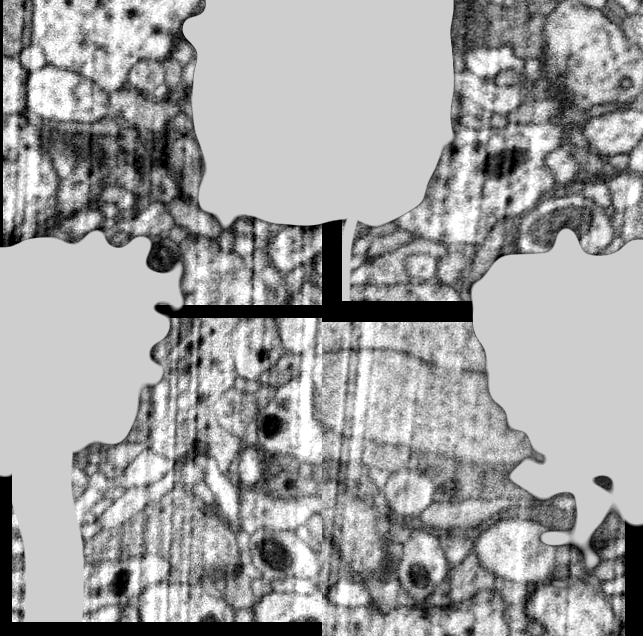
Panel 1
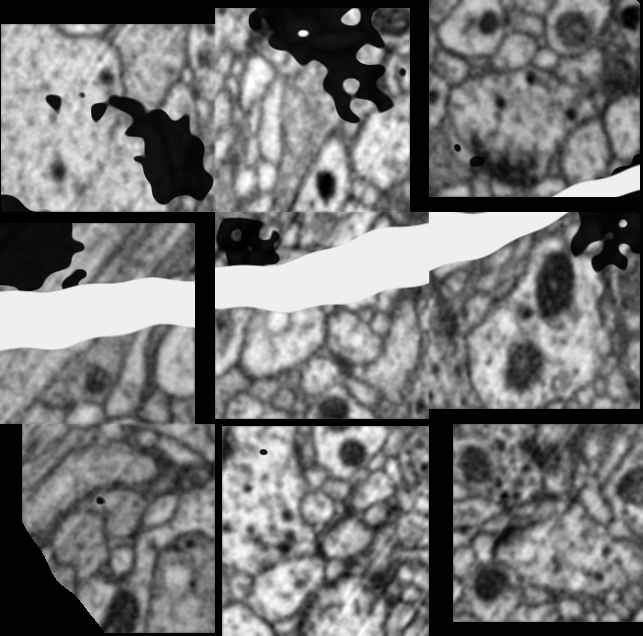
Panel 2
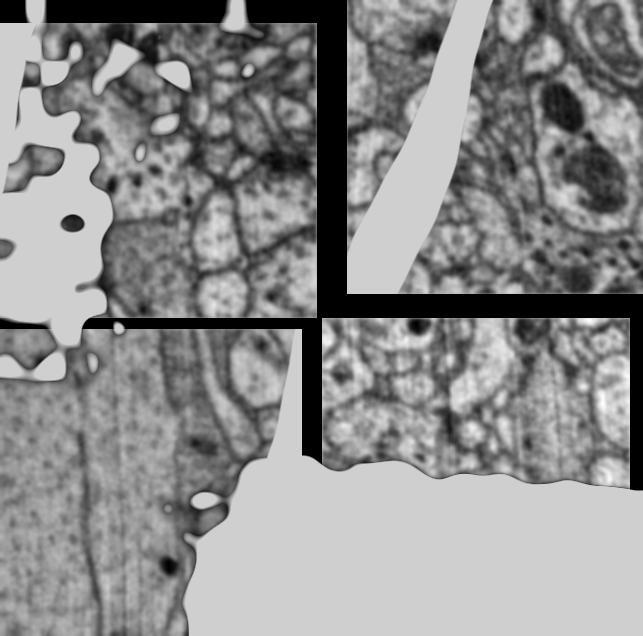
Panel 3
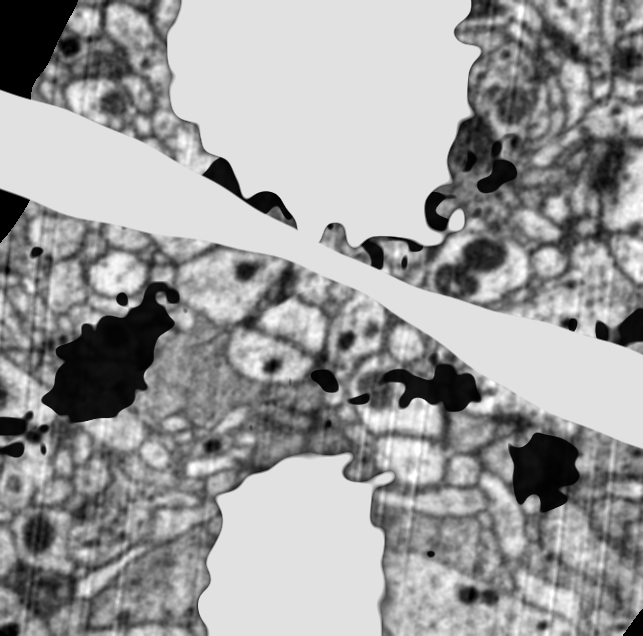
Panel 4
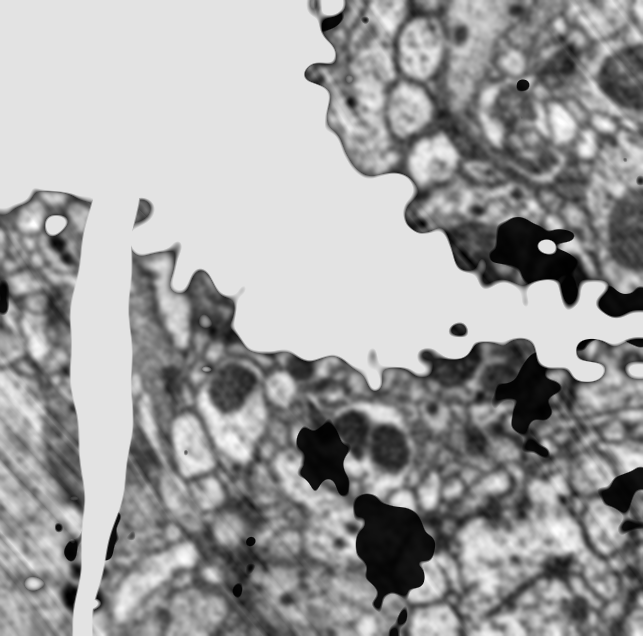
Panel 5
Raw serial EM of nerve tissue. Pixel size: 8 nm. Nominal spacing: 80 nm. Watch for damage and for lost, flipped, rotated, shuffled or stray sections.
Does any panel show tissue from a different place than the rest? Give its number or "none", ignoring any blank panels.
none

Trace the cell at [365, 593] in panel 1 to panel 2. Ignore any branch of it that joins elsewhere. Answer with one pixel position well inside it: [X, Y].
[157, 512]

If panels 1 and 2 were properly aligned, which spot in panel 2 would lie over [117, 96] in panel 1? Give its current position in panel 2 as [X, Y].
[320, 544]

